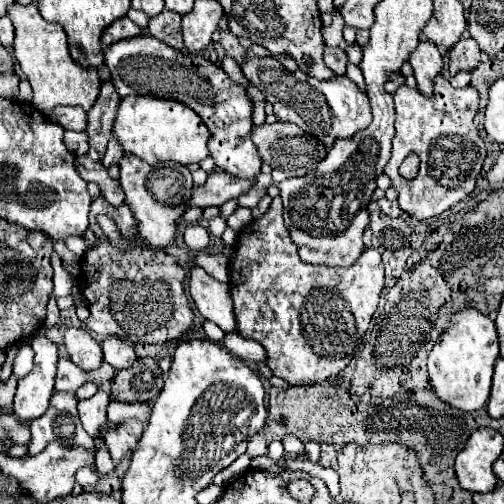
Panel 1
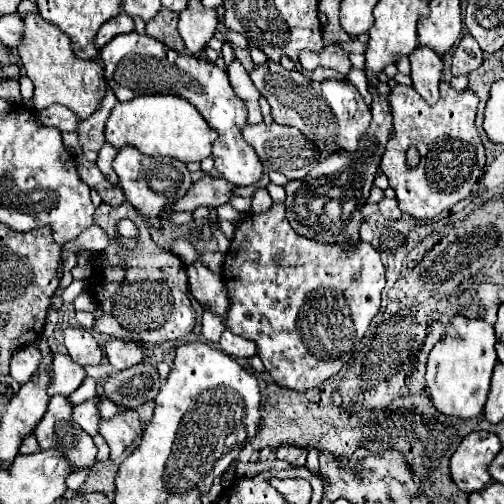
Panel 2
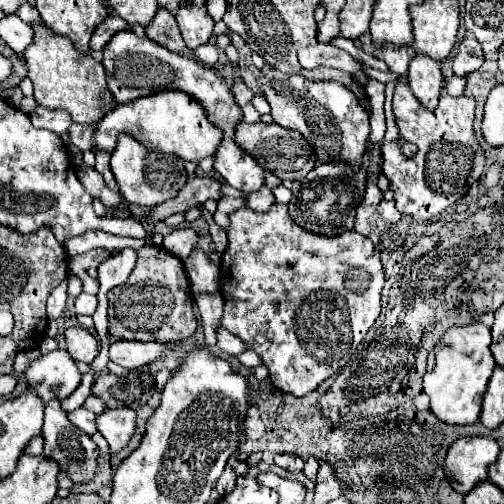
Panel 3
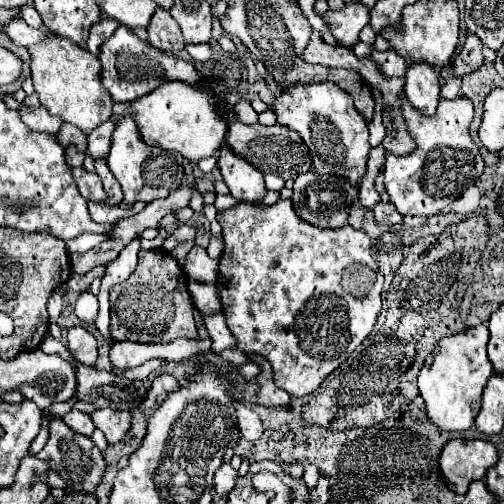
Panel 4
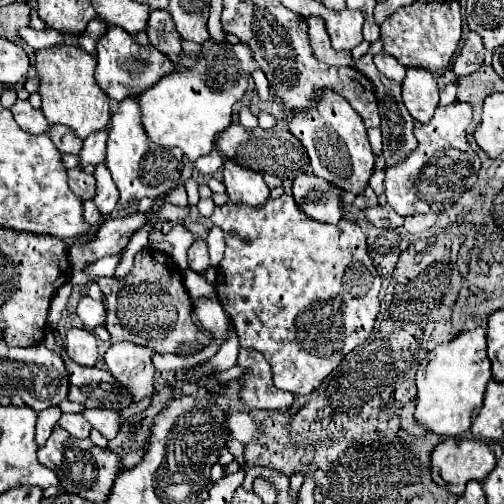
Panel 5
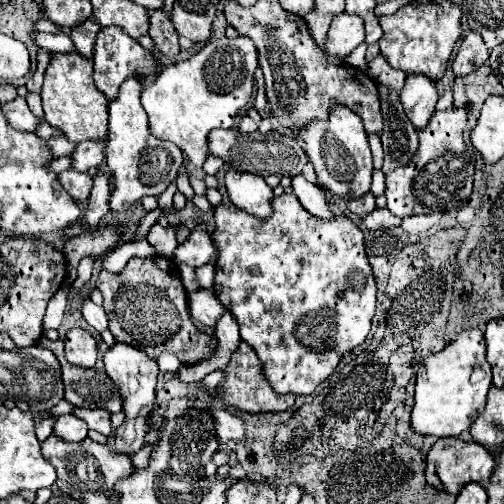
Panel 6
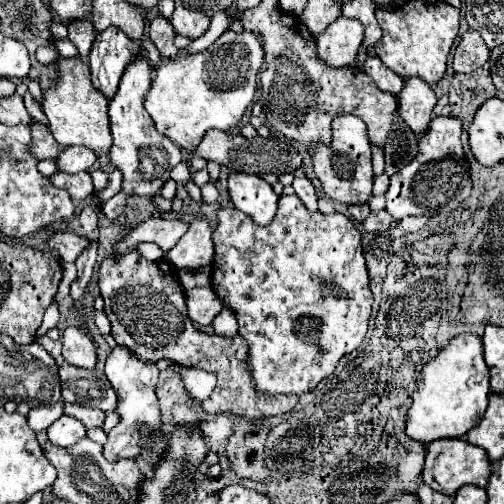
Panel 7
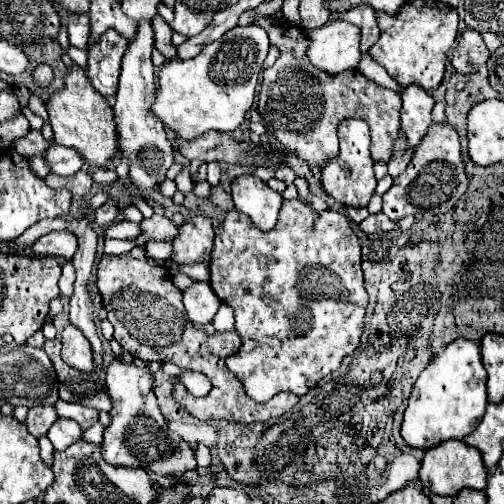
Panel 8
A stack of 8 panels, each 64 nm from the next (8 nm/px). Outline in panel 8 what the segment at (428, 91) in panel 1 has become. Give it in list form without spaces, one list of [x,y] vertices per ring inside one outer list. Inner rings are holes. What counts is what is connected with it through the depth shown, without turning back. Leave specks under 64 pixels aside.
[[[408,86],[402,92],[402,102],[400,128],[408,140],[408,146],[416,148],[432,124],[430,112],[434,106],[434,98],[422,88]]]

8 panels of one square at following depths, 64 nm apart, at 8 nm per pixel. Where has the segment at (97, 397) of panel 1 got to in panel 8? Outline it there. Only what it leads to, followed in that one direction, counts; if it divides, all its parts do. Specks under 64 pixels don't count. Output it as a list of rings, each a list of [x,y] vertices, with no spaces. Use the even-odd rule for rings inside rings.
[[[58,418],[48,430],[48,438],[56,450],[64,450],[82,438],[82,430],[76,422],[66,420],[66,418]]]

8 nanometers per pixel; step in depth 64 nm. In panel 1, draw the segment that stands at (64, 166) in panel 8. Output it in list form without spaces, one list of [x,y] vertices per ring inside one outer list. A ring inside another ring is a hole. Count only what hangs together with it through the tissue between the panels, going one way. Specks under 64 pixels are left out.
[[[126,96],[122,98],[112,134],[118,138],[118,144],[124,148],[126,154],[136,154],[142,160],[156,164],[156,162],[200,162],[208,156],[208,140],[210,130],[200,120],[200,116],[178,100],[154,98],[154,96]]]

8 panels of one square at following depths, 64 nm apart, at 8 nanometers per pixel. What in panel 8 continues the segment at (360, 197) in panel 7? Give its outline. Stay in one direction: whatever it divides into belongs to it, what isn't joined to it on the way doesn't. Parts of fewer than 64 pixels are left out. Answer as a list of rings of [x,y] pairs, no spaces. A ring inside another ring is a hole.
[[[344,120],[344,124],[340,124],[338,128],[338,138],[340,138],[340,154],[336,160],[332,160],[332,164],[328,164],[328,168],[324,168],[322,188],[344,206],[352,206],[352,208],[368,206],[376,190],[376,178],[372,170],[374,162],[370,158],[368,124],[364,124],[364,120]]]

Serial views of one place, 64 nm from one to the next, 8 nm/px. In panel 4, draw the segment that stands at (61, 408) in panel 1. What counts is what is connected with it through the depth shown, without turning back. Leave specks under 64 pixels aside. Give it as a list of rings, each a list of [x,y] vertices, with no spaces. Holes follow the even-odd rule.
[[[60,418],[50,422],[48,444],[36,456],[44,460],[54,472],[60,474],[60,478],[66,482],[68,492],[84,492],[96,496],[96,488],[102,484],[102,478],[108,468],[104,454],[94,446],[94,442],[86,436],[76,436],[72,430],[68,430],[68,426],[62,424]]]

